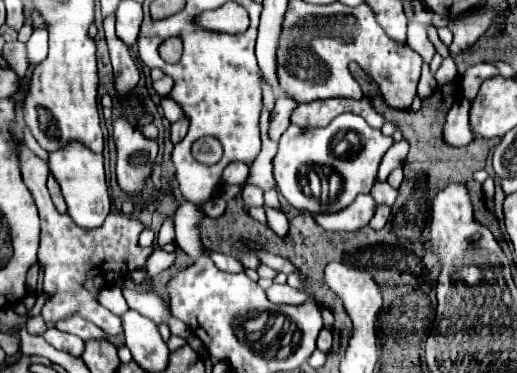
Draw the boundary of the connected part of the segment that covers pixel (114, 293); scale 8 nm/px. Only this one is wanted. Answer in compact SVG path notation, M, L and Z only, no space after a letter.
M107 286L107 288L103 288L99 294L97 294L97 302L101 304L101 306L105 306L105 308L109 308L113 314L117 314L117 316L121 316L129 306L127 306L127 302L125 302L125 298L123 298L123 294L121 294L121 290L117 288L117 286Z

